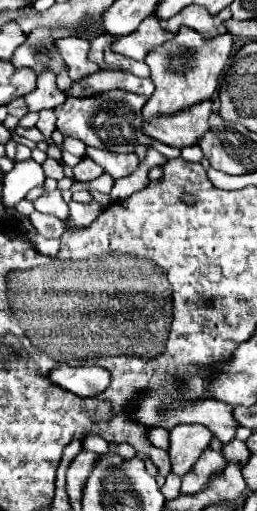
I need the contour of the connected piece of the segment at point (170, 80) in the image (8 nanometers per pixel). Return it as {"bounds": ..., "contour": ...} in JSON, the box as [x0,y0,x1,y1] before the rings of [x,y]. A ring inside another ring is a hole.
{"bounds":[143,26,233,120],"contour":[[[183,26],[173,36],[173,40],[167,40],[167,44],[163,44],[163,48],[155,48],[155,52],[151,52],[151,56],[147,56],[145,60],[147,66],[151,68],[151,80],[155,84],[155,92],[143,108],[143,118],[151,120],[155,116],[175,114],[183,108],[189,108],[191,104],[211,100],[219,84],[219,74],[225,68],[231,54],[231,40],[233,36],[229,32],[205,40],[195,30]]]}

